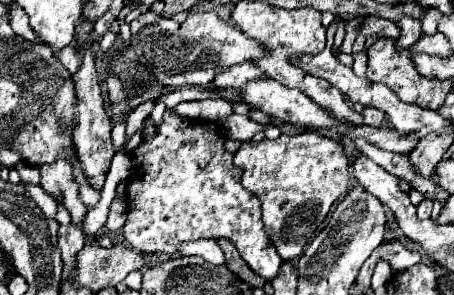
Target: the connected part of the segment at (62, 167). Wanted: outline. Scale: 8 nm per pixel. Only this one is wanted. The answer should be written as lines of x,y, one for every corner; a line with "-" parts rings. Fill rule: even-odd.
59,154
55,164
41,166
39,168
41,170
39,186
67,208
75,226
83,228
83,222
87,216
87,206
79,198
79,184
75,182
73,164
69,162
69,156
71,154

